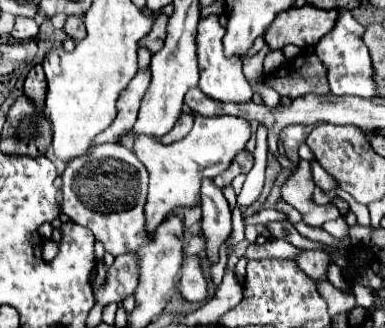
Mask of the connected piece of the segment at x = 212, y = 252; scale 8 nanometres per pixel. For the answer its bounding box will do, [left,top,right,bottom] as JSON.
[201,179,231,263]

